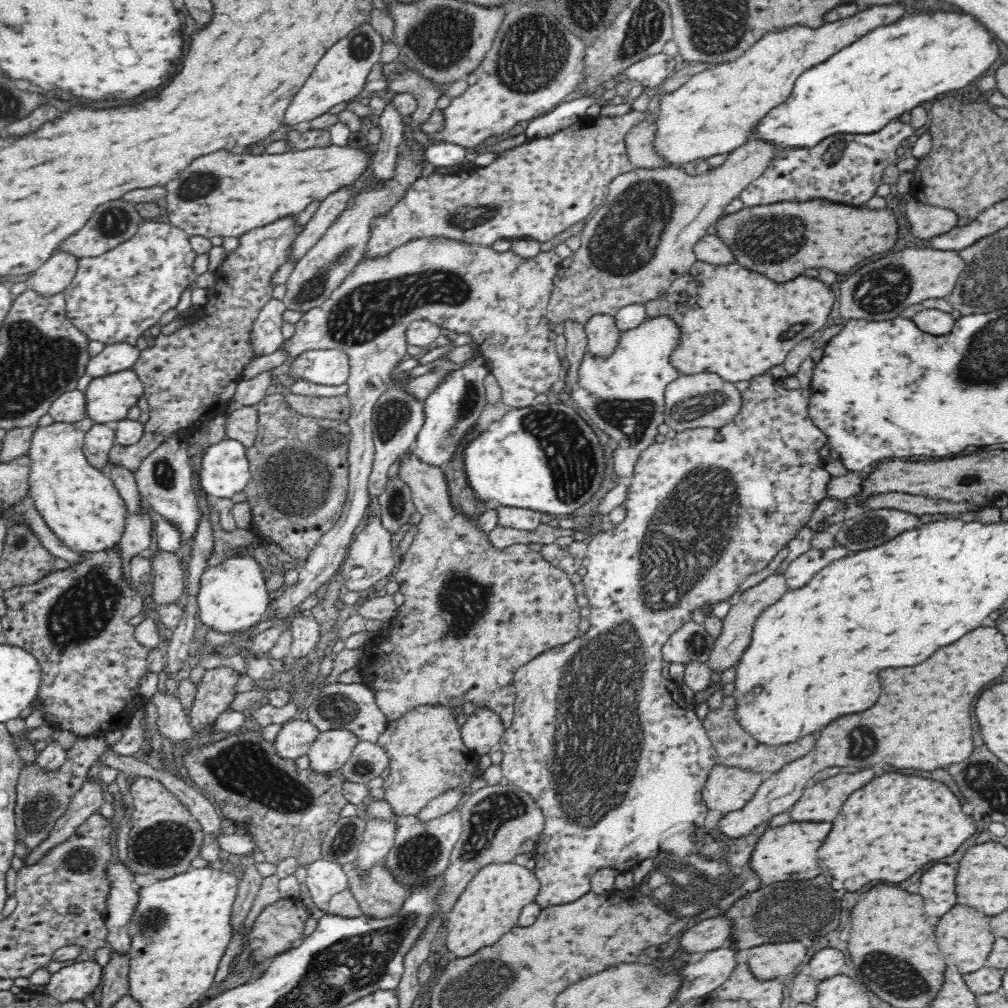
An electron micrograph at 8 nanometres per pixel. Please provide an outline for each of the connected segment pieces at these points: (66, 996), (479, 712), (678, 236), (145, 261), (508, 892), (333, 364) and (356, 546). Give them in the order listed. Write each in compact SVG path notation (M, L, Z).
M94 960L72 963L51 976L47 984L46 996L58 1000L61 1004L74 1000L83 1002L89 995L93 994L94 996L96 987L100 984L102 976L103 967Z
M476 707L462 724L461 739L471 751L488 754L497 748L504 731L500 715L488 707Z
M752 138L746 142L745 145L739 146L736 150L729 153L726 161L722 165L714 167L702 174L696 174L692 170L682 170L677 166L666 164L663 167L653 169L635 167L632 170L619 174L609 184L609 193L607 194L605 202L592 213L592 219L585 222L584 228L580 233L582 245L574 252L573 261L570 266L567 269L561 270L561 280L553 287L547 306L547 320L550 323L556 324L569 320L584 324L590 318L590 315L602 313L614 317L616 312L623 306L634 303L646 304L648 301L662 296L665 290L672 284L672 281L686 274L691 269L691 265L697 261L693 250L697 244L696 242L706 235L706 230L708 230L712 224L715 224L719 217L722 216L723 208L726 208L733 198L738 197L754 179L762 176L762 173L766 170L774 156L776 156L777 151L774 143L768 143L768 141L764 141L764 139Z
M144 222L138 232L123 244L108 250L98 257L84 257L78 260L78 270L72 282L65 288L66 317L74 327L78 327L90 340L109 345L124 341L136 346L136 339L146 329L159 322L169 308L174 308L180 300L185 288L194 287L198 277L193 271L196 253L192 251L189 234L172 225L163 222Z
M513 860L507 863L487 864L471 878L466 888L459 894L458 900L445 914L444 924L448 931L446 945L458 958L476 954L482 946L498 942L498 938L514 929L520 910L535 902L540 888L539 880L530 870Z
M340 349L306 350L287 364L286 372L294 380L302 377L306 381L340 386L347 382L350 372L349 358Z
M372 498L367 509L370 509L370 522L364 530L354 538L347 550L347 557L340 566L339 579L344 585L344 592L358 591L359 593L372 592L374 585L385 576L392 575L394 568L394 552L390 546L391 533L384 528L381 520L379 498Z

